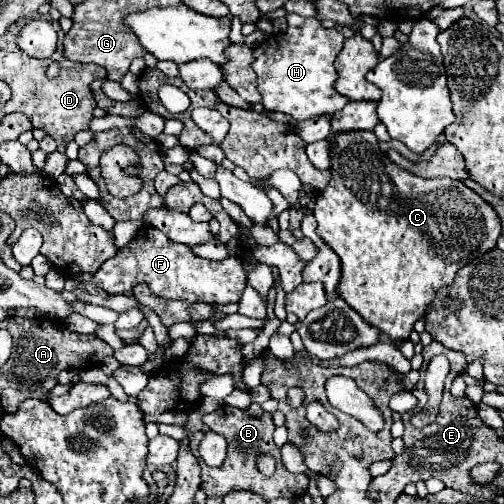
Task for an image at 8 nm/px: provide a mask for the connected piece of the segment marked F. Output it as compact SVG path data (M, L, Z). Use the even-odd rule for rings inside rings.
M141 228L141 232L137 232L135 238L113 258L105 260L93 276L93 284L109 294L123 294L139 282L145 282L157 296L167 300L227 304L239 302L245 290L247 274L243 270L241 258L237 256L229 256L219 262L203 260L195 256L189 246L171 242L163 232L155 228Z

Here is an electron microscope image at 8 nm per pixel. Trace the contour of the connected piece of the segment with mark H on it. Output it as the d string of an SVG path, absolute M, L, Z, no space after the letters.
M287 14L287 24L283 34L271 34L253 48L253 70L257 74L257 90L263 108L289 114L295 120L335 114L349 102L333 88L337 80L333 62L343 48L345 36L339 29L323 28L315 18L303 18L299 14Z

